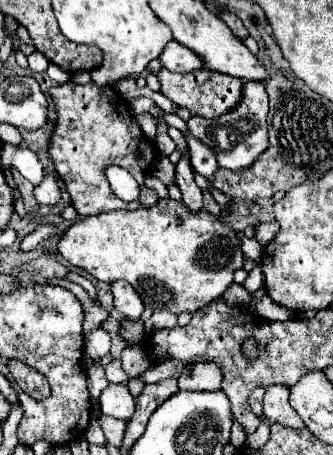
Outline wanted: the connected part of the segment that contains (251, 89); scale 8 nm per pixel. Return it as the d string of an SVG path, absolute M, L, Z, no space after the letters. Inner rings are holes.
M248 82L242 90L242 104L238 104L234 112L228 112L226 116L220 116L214 120L192 116L188 122L188 130L214 150L218 158L218 166L228 170L246 170L246 168L252 168L258 156L268 148L266 116L268 116L268 96L266 96L264 84Z

